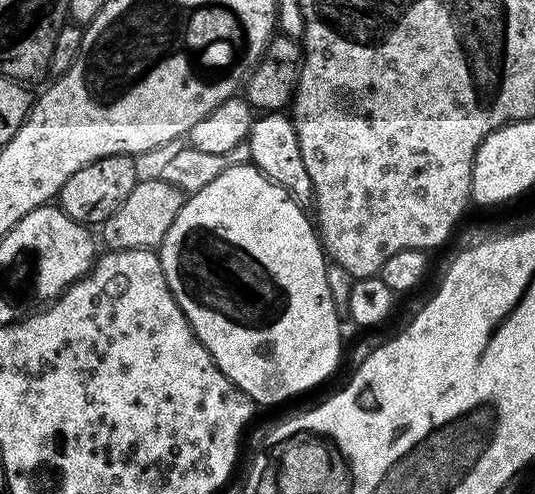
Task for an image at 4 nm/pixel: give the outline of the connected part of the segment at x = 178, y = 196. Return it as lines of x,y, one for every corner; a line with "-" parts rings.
150,179
149,182
137,180
134,191
126,195
126,203
110,215
102,226
105,246
108,249
150,249
155,250
166,239
166,231
170,231
170,223
178,215
184,205
186,193
174,183
161,179

